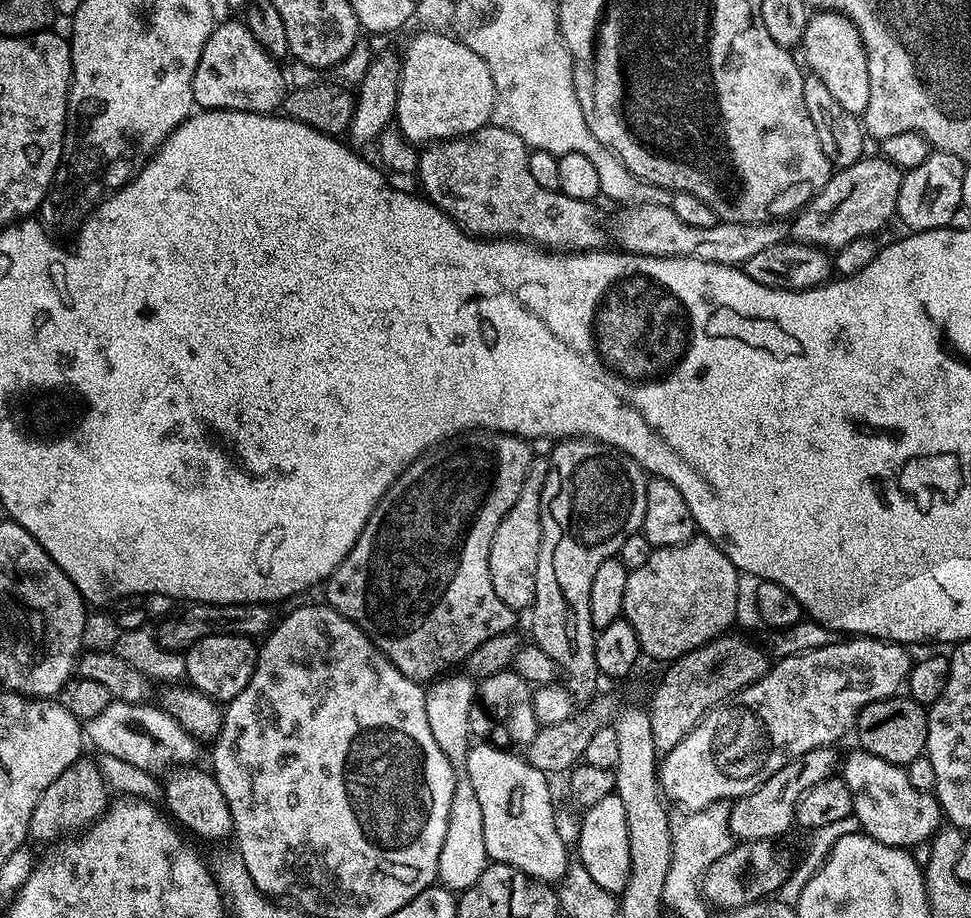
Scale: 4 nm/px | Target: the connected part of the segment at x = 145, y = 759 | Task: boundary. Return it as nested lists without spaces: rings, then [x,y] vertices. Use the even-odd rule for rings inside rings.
[[[113,700],[102,714],[83,721],[84,734],[89,745],[97,748],[100,756],[122,758],[138,770],[164,774],[177,766],[192,766],[200,756],[201,741],[190,735],[174,717],[152,702],[135,704]]]

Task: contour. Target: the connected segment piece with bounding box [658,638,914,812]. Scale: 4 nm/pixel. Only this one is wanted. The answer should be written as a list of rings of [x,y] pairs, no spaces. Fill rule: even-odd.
[[[840,638],[818,650],[777,659],[761,680],[755,680],[717,708],[711,708],[674,750],[663,753],[658,764],[663,795],[683,811],[697,812],[711,804],[731,802],[738,796],[750,794],[791,760],[815,748],[835,745],[835,740],[842,739],[847,732],[849,735],[856,715],[867,704],[887,700],[905,687],[908,671],[914,663],[908,652],[905,645],[893,644],[891,640]]]

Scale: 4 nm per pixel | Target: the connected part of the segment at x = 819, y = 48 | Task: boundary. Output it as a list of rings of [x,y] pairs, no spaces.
[[[816,10],[809,15],[808,25],[802,41],[804,48],[803,63],[808,63],[807,71],[822,78],[831,96],[842,106],[842,110],[862,114],[866,102],[870,102],[870,74],[864,43],[859,30],[843,12]]]

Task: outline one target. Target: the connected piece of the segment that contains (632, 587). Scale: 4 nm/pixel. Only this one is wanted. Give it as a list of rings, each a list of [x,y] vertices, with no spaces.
[[[697,534],[678,546],[653,548],[642,566],[629,571],[622,616],[634,626],[645,657],[671,662],[731,629],[740,604],[740,579],[734,562],[716,543]]]

